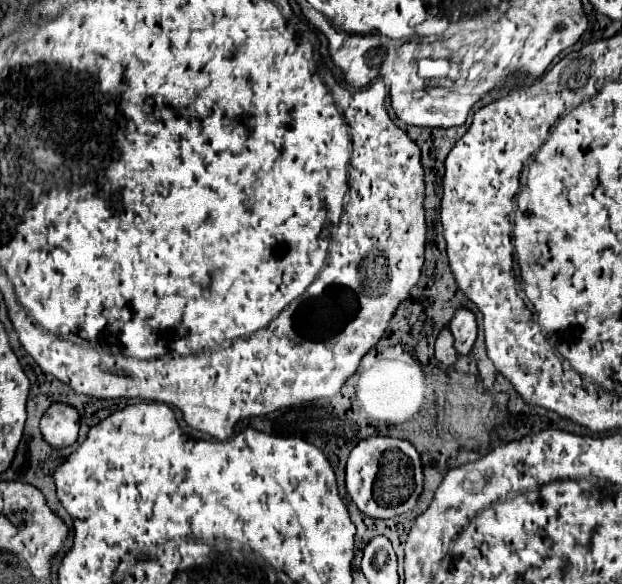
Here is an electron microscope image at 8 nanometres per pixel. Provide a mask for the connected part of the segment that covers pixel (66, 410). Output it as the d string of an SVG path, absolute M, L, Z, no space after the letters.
M54 402L42 422L40 422L40 430L44 440L50 446L56 448L64 448L76 442L78 438L78 428L80 428L80 414L74 406L70 404L62 404L62 402Z

